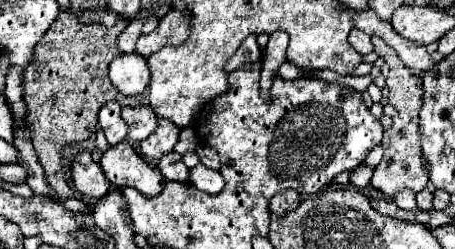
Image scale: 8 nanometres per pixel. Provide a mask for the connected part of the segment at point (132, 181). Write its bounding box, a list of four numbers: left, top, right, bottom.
[99,141,165,195]

